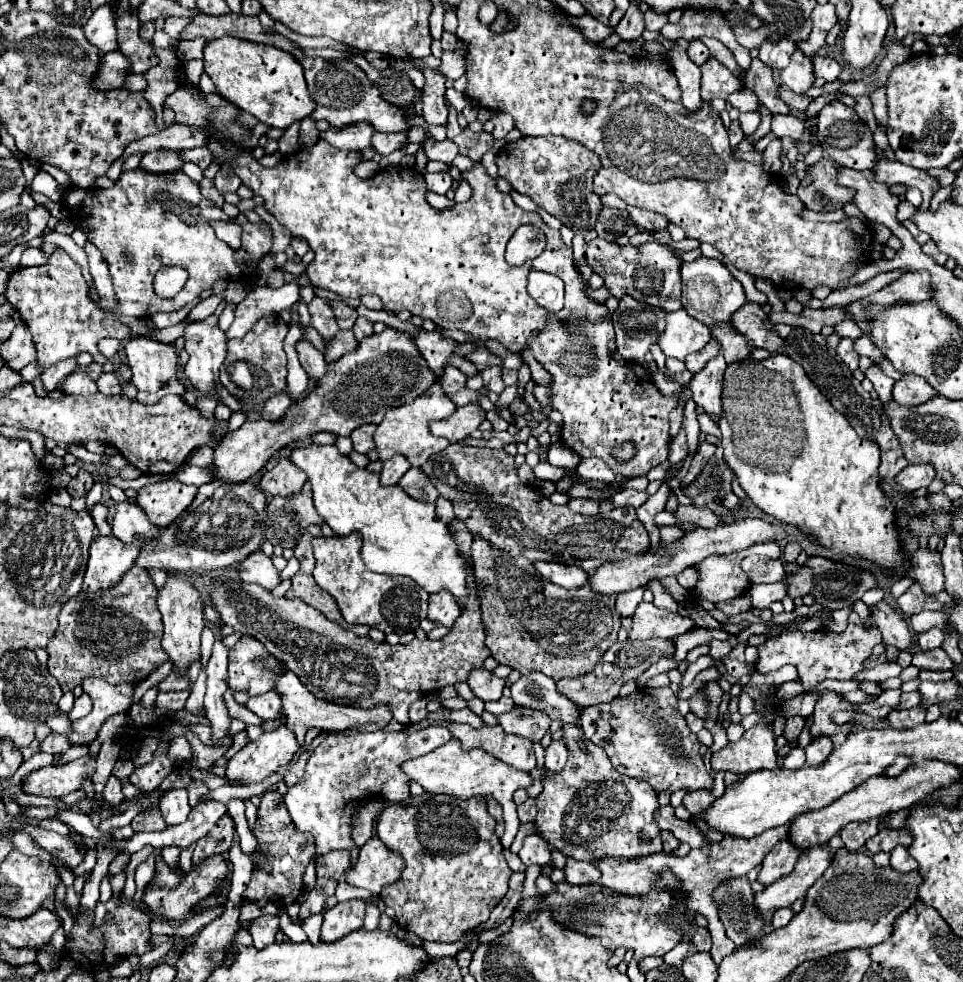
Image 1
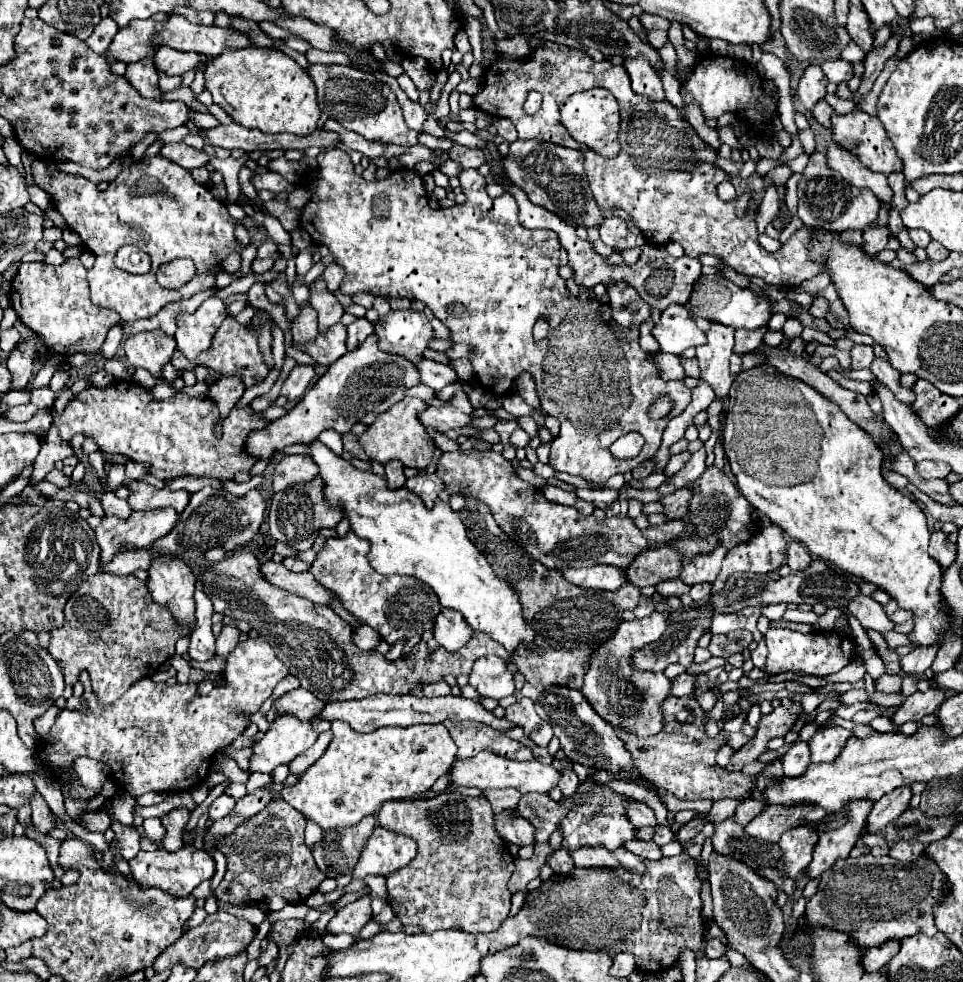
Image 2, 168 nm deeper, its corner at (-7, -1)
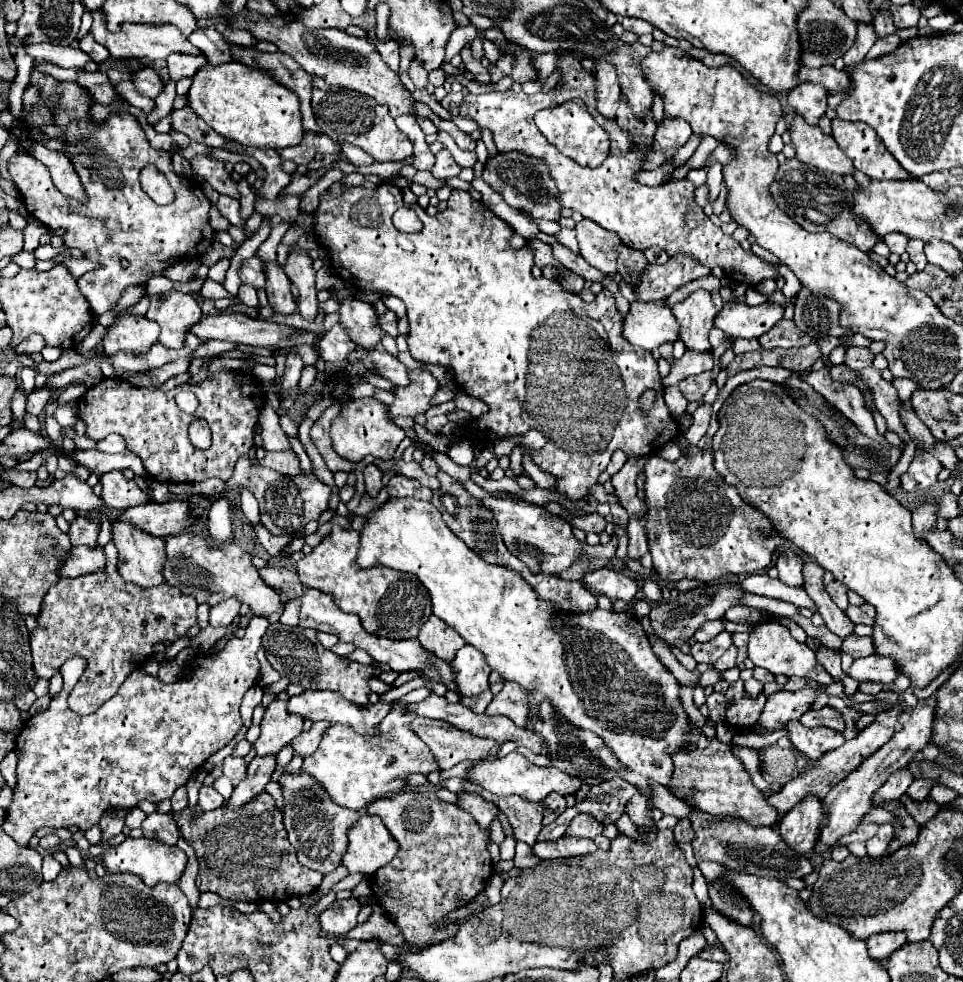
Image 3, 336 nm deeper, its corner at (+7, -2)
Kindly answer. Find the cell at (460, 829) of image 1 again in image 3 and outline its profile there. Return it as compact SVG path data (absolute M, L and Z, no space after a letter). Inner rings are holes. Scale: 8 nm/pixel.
M404 789L404 793L392 793L392 797L372 801L366 811L378 815L400 843L396 857L372 877L374 899L390 911L392 921L412 945L424 947L430 941L454 937L460 921L450 923L446 929L436 929L434 923L456 911L462 899L472 899L486 887L492 877L492 859L488 853L490 833L480 833L474 817L454 803L440 801L434 791Z

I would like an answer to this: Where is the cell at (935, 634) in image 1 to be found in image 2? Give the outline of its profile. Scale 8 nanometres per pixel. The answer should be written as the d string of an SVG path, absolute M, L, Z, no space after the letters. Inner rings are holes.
M930 646L930 648L916 648L914 652L902 656L902 670L910 676L920 676L924 674L924 670L928 670L936 658L938 646Z

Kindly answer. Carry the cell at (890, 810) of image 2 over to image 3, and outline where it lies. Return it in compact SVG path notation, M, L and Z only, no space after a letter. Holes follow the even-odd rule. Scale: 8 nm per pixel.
M900 769L896 773L892 773L888 777L888 781L878 789L878 793L874 795L872 803L874 807L880 807L884 801L892 801L892 799L900 799L906 789L910 787L910 783L914 781L916 777L912 777L912 773L908 773L908 769Z

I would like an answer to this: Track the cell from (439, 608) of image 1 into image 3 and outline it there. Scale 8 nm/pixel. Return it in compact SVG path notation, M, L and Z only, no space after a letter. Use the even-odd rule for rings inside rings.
M434 615L424 623L418 641L444 661L452 661L456 651L466 645L464 639L450 625L446 625L442 619Z

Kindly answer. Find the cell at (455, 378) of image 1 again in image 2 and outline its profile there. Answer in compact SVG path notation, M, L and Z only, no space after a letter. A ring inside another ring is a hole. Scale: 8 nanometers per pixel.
M422 360L420 364L416 364L422 376L422 384L434 388L434 390L442 390L444 386L452 384L458 376L454 372L452 366L448 364L440 364L440 362L432 362L432 360Z

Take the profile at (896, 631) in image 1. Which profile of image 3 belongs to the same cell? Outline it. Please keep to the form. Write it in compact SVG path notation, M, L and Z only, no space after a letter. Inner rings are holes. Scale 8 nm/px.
M830 581L828 585L826 585L826 591L828 591L828 595L832 597L832 601L844 611L846 607L848 607L848 597L846 597L846 585L844 583L840 583L840 581Z

